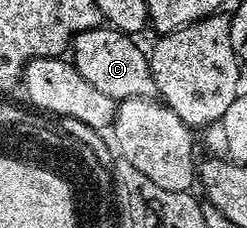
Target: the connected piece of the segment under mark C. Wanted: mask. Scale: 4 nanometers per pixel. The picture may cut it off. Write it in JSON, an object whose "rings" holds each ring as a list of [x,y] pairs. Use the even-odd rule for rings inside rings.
{"rings":[[[99,26],[92,30],[81,32],[72,41],[72,63],[74,68],[96,90],[108,94],[116,102],[132,100],[136,96],[153,97],[156,92],[154,75],[150,69],[150,62],[145,51],[138,49],[133,35],[118,32],[109,26]]]}

